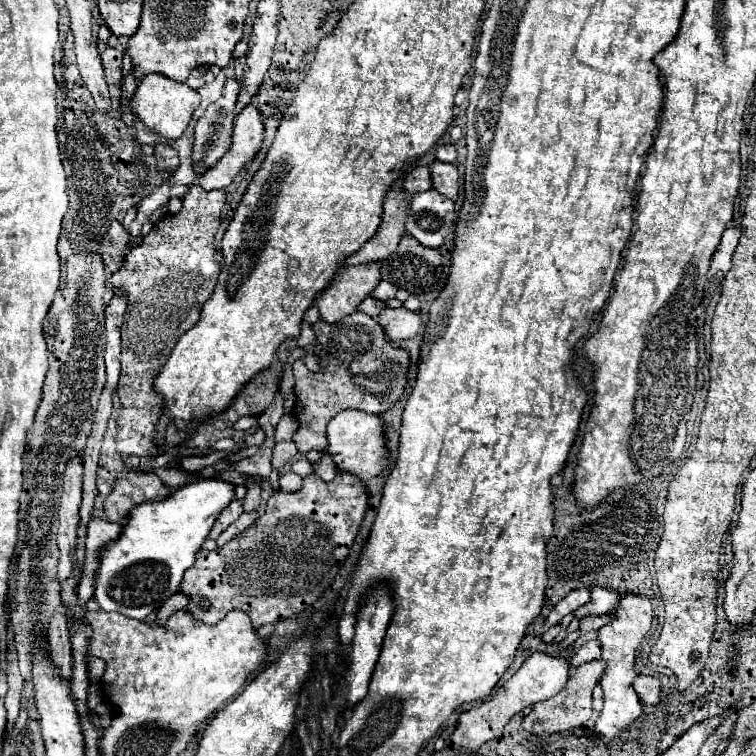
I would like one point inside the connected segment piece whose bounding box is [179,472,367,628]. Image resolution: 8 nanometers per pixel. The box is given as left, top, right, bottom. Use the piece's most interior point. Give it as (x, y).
(273, 570)

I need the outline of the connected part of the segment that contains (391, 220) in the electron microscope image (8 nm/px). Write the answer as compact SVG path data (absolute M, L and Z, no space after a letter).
M389 190L383 202L383 220L377 234L355 254L345 258L343 266L361 262L379 262L393 254L401 236L405 236L405 212L409 212L409 194L403 190Z

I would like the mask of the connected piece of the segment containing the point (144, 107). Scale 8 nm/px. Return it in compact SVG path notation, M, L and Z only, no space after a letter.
M147 74L137 84L137 90L135 90L135 94L131 96L131 102L129 102L129 106L131 106L129 110L151 132L155 132L155 134L159 134L167 140L177 140L177 138L183 136L185 128L189 126L191 116L193 116L195 108L199 106L199 102L201 102L201 96L197 94L197 90L189 88L187 84L171 82L169 78L165 78L161 74Z

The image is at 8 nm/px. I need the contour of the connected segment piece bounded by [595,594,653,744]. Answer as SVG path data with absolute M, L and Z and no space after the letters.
M623 594L619 600L619 608L615 608L613 612L613 620L599 628L597 632L597 640L601 644L601 658L607 660L607 668L603 672L603 676L599 678L599 684L603 688L603 710L599 714L599 720L595 724L595 732L601 734L601 740L605 744L609 744L615 734L621 734L623 730L627 730L627 726L639 718L643 714L641 710L641 700L637 696L637 692L633 690L631 682L637 676L633 672L635 666L635 650L641 642L641 638L645 638L645 634L651 630L651 620L653 620L653 608L651 602L645 596L635 596L635 594Z

